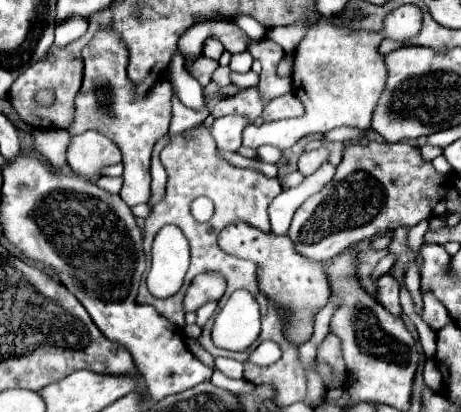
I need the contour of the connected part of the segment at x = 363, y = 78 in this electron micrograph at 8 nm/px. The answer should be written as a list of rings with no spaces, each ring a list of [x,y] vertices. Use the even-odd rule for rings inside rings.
[[[336,16],[320,18],[314,26],[310,26],[294,54],[292,90],[304,104],[306,114],[300,120],[264,122],[262,126],[248,124],[242,134],[242,146],[260,148],[270,144],[284,150],[292,148],[292,144],[306,134],[324,134],[338,126],[368,130],[374,106],[388,76],[384,54],[380,54],[378,46],[378,32],[346,28]]]

